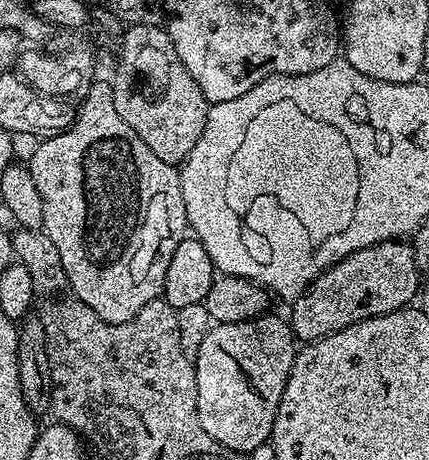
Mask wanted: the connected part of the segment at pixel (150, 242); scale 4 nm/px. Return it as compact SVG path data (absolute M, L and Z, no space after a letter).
M95 81L85 91L86 99L83 100L82 106L80 102L77 107L71 126L60 134L51 134L39 141L42 143L35 148L34 155L31 156L30 162L28 161L28 169L32 180L36 180L36 189L40 192L40 200L43 204L42 230L48 236L48 240L52 240L52 244L56 244L56 252L60 252L60 264L64 264L64 272L68 276L71 294L84 300L84 304L88 304L88 308L92 308L92 312L96 312L96 316L100 316L100 320L120 324L132 320L132 316L136 316L136 312L140 312L140 308L144 308L144 304L156 300L162 294L168 264L172 264L172 252L176 252L182 239L187 237L188 223L179 171L171 163L160 160L160 156L156 156L156 152L152 152L152 148L148 148L148 144L144 144L144 140L140 140L140 136L136 136L136 132L132 132L132 128L128 128L128 124L124 124L124 120L120 120L120 112L116 112L114 103L113 85L109 81L97 82Z

